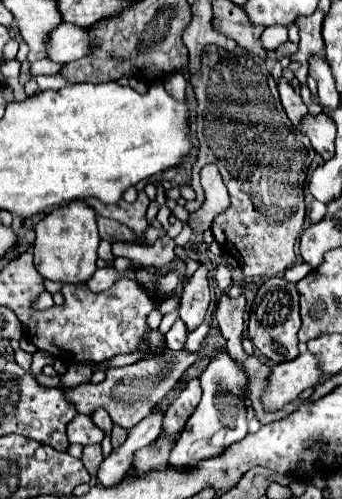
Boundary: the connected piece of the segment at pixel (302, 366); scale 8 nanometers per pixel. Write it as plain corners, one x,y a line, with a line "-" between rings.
301,353
297,359
279,363
273,367
269,385
263,395
263,405
267,411
279,411
283,405
299,397
307,387
315,387
323,379
319,359
313,353

